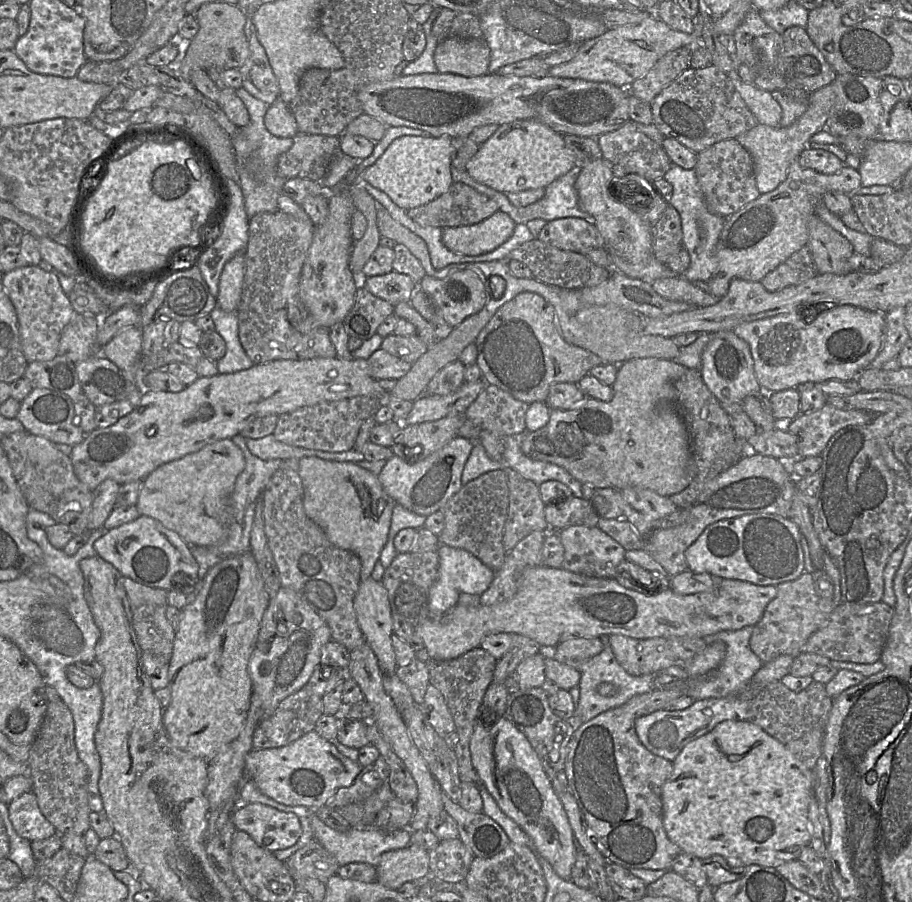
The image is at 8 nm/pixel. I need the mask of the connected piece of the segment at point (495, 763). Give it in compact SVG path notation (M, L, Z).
M505 716L499 717L491 724L486 724L479 718L470 739L470 753L479 782L493 796L502 811L530 836L537 853L551 864L557 875L564 880L571 880L571 871L576 860L573 830L561 800L527 737Z

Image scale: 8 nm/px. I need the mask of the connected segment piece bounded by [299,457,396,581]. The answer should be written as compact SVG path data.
M303 457L299 459L299 476L306 515L324 531L332 544L359 557L360 581L364 581L370 577L388 540L396 502L384 491L375 474L353 462Z

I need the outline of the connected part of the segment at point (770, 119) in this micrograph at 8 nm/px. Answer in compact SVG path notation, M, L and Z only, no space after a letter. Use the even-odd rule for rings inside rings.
M735 70L727 75L734 83L735 88L756 117L758 124L779 127L782 109L775 96L753 84L741 80Z

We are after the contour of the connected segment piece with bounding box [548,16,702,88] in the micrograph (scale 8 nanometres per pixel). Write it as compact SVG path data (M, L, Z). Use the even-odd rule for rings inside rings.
M651 16L637 25L609 28L602 35L584 42L572 59L551 67L548 76L606 82L628 88L670 51L687 47L692 53L694 47L699 46L702 46L700 39L693 34L674 30L657 17Z

